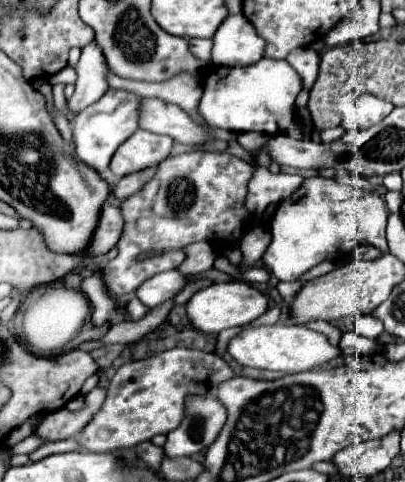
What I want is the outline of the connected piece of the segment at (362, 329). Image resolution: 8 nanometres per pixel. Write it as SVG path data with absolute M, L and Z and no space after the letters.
M360 315L358 319L356 319L356 331L362 335L362 337L368 337L368 339L374 339L374 341L378 341L378 337L382 335L382 323L378 321L378 319L374 319L374 317L370 317L370 315Z

